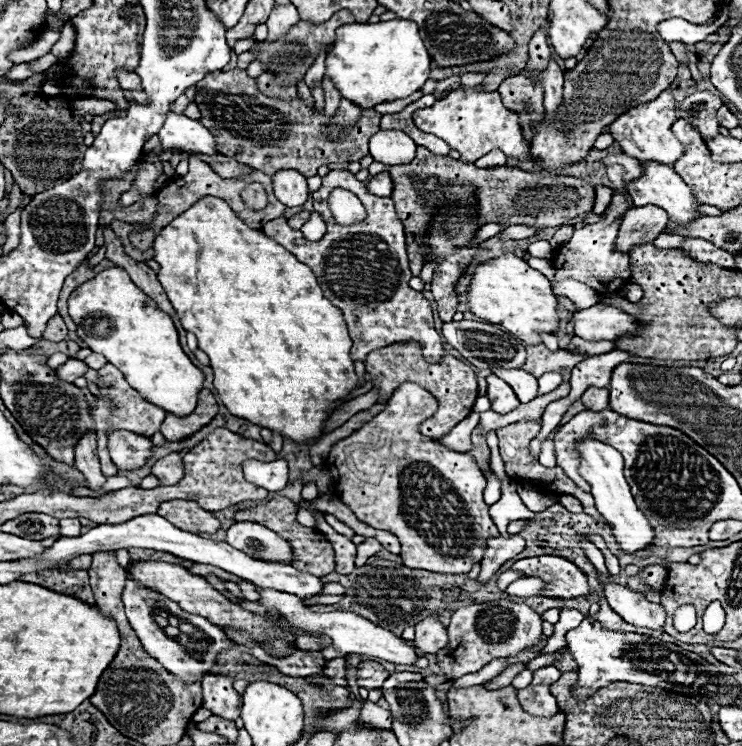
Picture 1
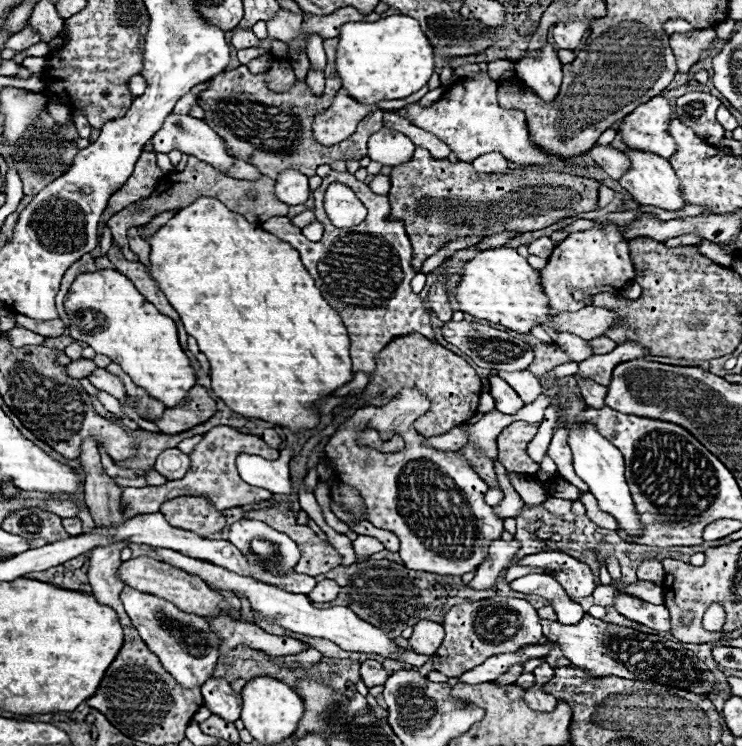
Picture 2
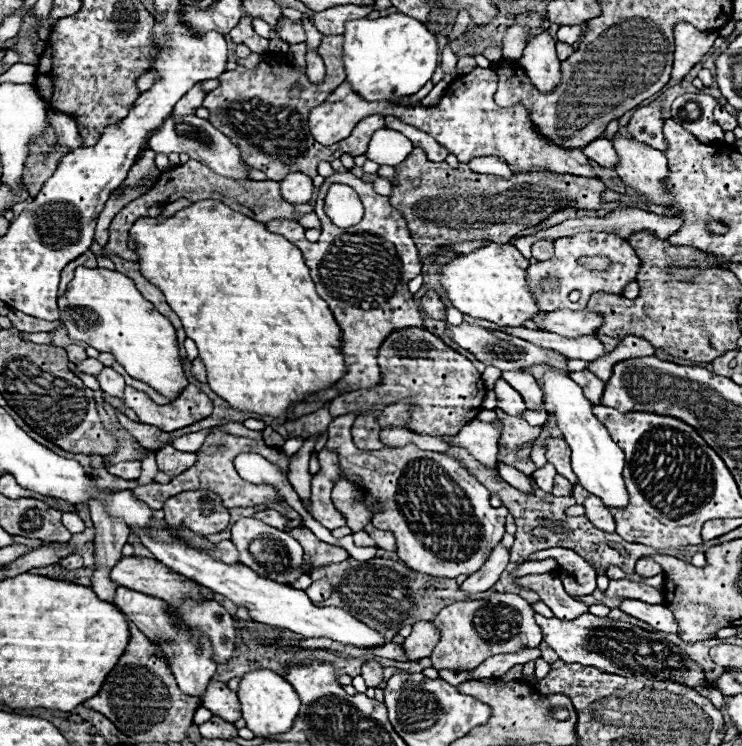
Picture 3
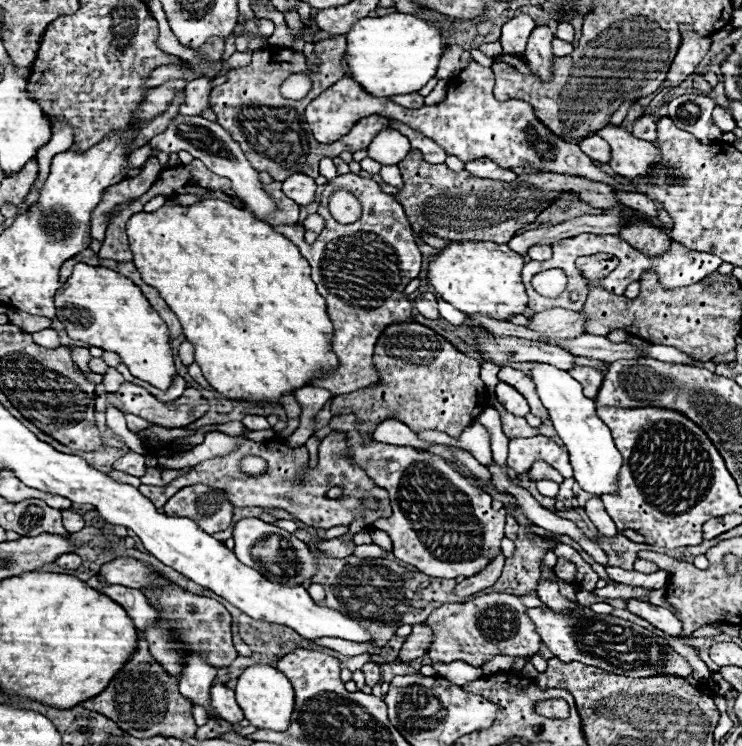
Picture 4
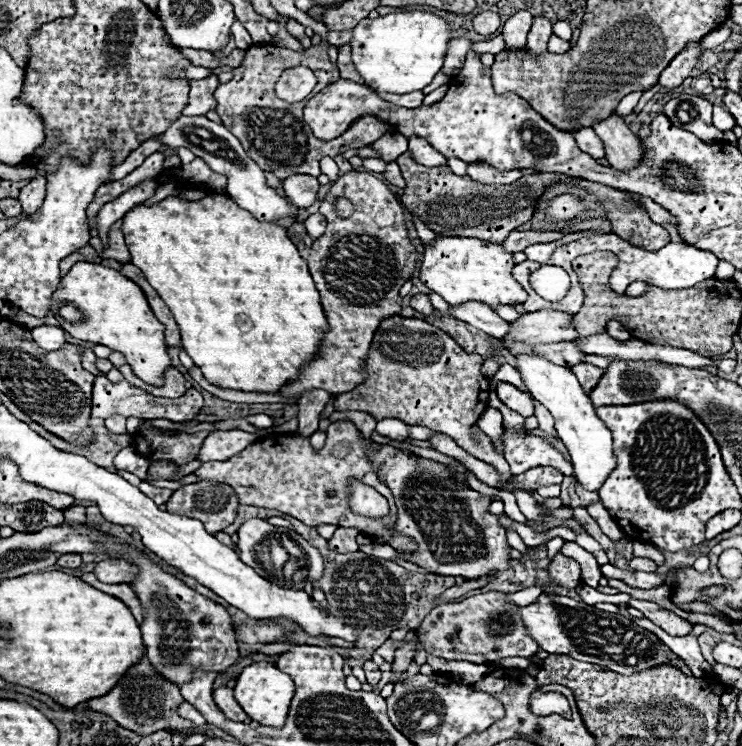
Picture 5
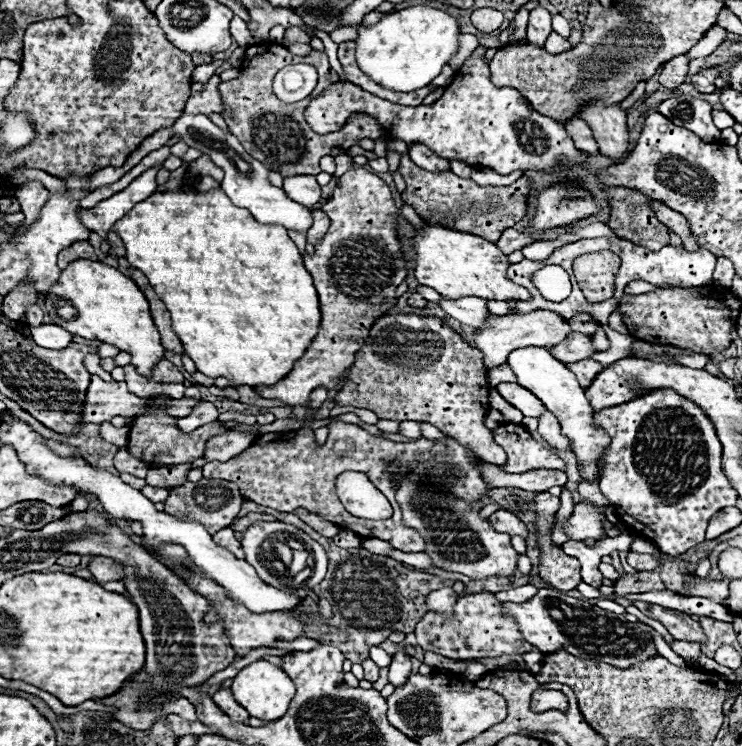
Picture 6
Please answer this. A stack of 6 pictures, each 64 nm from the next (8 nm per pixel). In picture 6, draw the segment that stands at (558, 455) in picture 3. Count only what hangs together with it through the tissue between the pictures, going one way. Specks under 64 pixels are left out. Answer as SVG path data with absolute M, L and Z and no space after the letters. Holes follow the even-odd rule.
M502 424L494 432L496 444L502 444L508 456L508 464L502 468L510 474L520 474L528 470L564 470L564 462L556 456L556 452L544 448L538 440L534 440L522 426L518 424Z

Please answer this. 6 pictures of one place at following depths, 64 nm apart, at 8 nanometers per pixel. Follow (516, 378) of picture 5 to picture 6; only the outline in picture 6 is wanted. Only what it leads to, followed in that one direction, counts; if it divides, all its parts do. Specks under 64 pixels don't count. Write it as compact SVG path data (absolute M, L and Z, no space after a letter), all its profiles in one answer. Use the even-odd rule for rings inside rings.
M502 364L494 368L492 372L488 372L488 378L490 378L492 388L496 388L500 382L516 382L516 376L512 374L512 368L508 364Z

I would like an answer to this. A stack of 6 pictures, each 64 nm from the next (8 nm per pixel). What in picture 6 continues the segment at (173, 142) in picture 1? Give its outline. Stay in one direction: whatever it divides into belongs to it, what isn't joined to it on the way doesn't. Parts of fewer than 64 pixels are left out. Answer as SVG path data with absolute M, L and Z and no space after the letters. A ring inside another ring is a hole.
M182 114L174 126L172 126L172 138L176 138L178 142L188 144L190 148L200 150L202 154L210 156L212 162L216 166L220 166L224 170L224 182L222 182L222 190L226 192L226 196L240 208L246 208L252 212L252 216L262 222L262 224L280 224L288 230L298 230L298 232L306 232L310 228L312 222L312 212L306 206L300 206L296 202L292 202L282 188L276 188L268 182L268 168L262 162L256 162L242 146L240 142L228 132L218 128L208 116L192 116L192 114Z

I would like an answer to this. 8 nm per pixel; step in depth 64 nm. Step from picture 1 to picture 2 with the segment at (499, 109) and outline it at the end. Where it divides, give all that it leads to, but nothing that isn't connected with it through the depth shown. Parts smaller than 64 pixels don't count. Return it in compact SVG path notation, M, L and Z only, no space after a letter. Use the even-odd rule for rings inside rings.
M480 72L476 80L460 80L458 84L450 86L444 96L428 106L422 108L418 104L408 104L402 110L396 110L396 114L408 118L414 126L432 132L434 136L438 136L442 142L446 142L450 146L450 150L458 156L458 160L462 162L472 162L482 154L488 152L502 152L506 160L514 162L516 166L528 166L528 164L552 164L552 166L572 166L574 174L582 174L584 172L584 162L582 156L574 156L574 158L552 158L548 154L544 154L542 150L534 148L530 138L528 138L528 128L526 128L526 118L522 110L506 110L498 106L498 84L494 80L488 78L488 74Z

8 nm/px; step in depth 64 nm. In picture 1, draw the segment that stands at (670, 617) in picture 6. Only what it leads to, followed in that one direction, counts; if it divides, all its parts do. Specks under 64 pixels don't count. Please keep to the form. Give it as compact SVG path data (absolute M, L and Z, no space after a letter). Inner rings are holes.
M600 582L608 604L616 614L620 614L628 624L640 628L662 628L666 622L666 612L660 604L650 602L642 592L634 592L628 586Z

